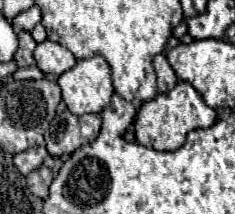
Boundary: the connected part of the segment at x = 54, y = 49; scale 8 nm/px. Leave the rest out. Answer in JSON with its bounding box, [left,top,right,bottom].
[34,41,76,75]

